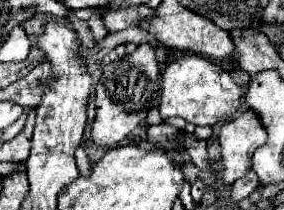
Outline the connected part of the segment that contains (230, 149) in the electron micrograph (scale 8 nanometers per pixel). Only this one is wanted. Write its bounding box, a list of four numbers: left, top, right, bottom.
[219,108,267,186]

